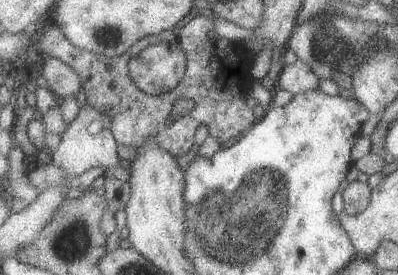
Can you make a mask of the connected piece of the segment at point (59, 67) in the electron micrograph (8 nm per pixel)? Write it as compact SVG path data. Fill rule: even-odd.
M44 56L43 76L50 89L63 99L76 97L83 89L82 77L64 61L53 56Z

